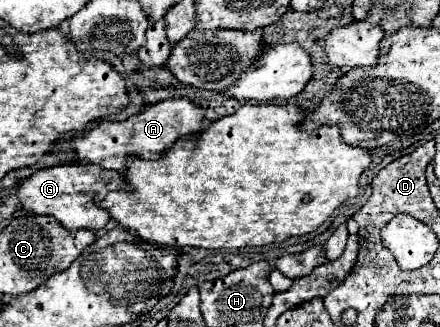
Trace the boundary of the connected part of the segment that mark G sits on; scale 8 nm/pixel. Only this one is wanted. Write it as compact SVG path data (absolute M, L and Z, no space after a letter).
M54 165L38 169L34 175L22 179L18 183L18 199L20 205L36 215L52 215L56 217L66 229L102 229L110 215L108 211L94 205L92 195L106 195L114 189L126 189L124 179L116 171L108 171L98 165Z

